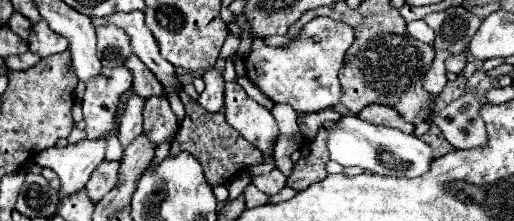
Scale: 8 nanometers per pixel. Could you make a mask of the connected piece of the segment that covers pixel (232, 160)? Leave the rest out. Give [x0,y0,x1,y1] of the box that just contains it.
[169,92,263,186]

